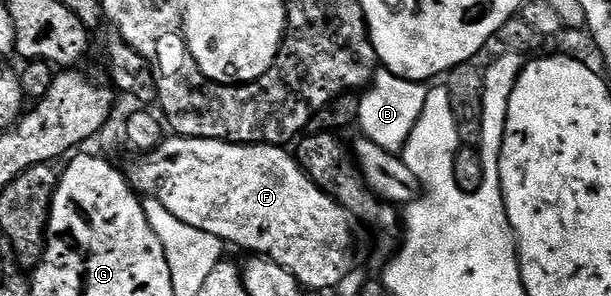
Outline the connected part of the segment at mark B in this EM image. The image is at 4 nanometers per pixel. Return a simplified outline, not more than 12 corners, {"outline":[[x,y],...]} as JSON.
{"outline":[[377,68],[358,129],[399,154],[426,107],[427,84]]}

